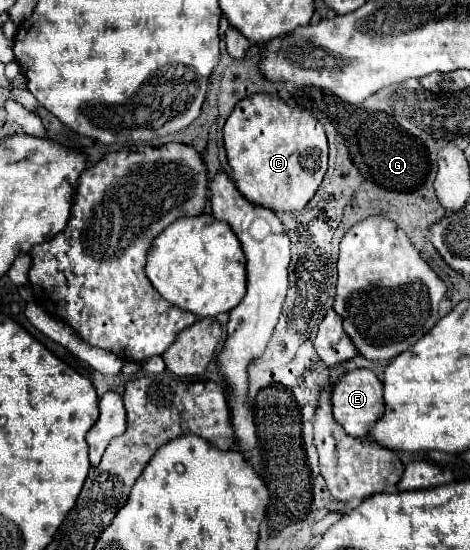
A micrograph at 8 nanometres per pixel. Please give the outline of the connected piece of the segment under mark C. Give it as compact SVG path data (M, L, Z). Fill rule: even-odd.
M256 93L242 99L224 125L224 143L240 193L272 211L300 211L326 173L328 141L324 125L310 111L290 107L276 95Z

